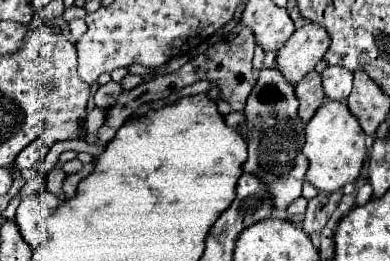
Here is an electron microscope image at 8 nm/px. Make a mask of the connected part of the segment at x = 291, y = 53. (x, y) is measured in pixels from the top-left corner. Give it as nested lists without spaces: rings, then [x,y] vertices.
[[[305,24],[293,32],[293,36],[277,52],[277,68],[285,74],[289,84],[297,84],[309,74],[323,58],[331,44],[329,32],[323,26]]]

